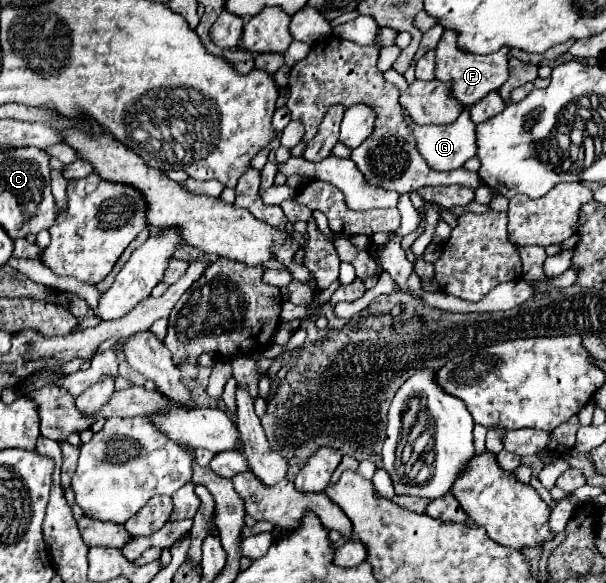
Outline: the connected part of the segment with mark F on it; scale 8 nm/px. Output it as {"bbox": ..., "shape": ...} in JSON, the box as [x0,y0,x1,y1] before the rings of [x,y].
{"bbox":[436,30,508,106],"shape":[[[444,30],[438,48],[436,48],[436,78],[442,82],[452,80],[452,94],[464,104],[470,106],[476,100],[482,100],[488,92],[498,90],[508,80],[508,50],[500,48],[492,54],[470,54],[460,50],[458,46],[458,34],[454,30]]]}

